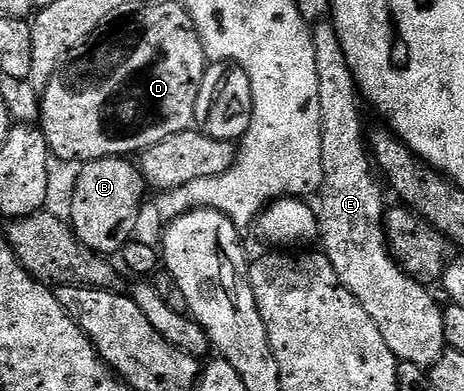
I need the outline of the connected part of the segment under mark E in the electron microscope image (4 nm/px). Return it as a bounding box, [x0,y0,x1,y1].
[313,22,447,370]

